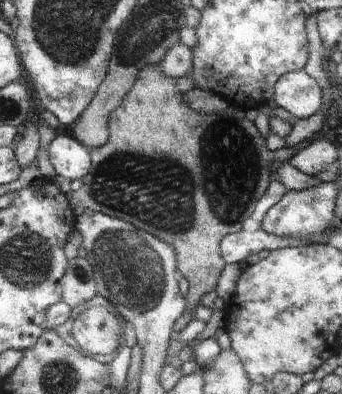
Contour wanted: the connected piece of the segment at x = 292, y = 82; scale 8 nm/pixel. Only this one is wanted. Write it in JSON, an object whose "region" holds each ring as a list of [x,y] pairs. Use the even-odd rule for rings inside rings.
{"region":[[[291,71],[276,80],[272,100],[297,119],[308,119],[320,110],[322,90],[308,74]]]}

